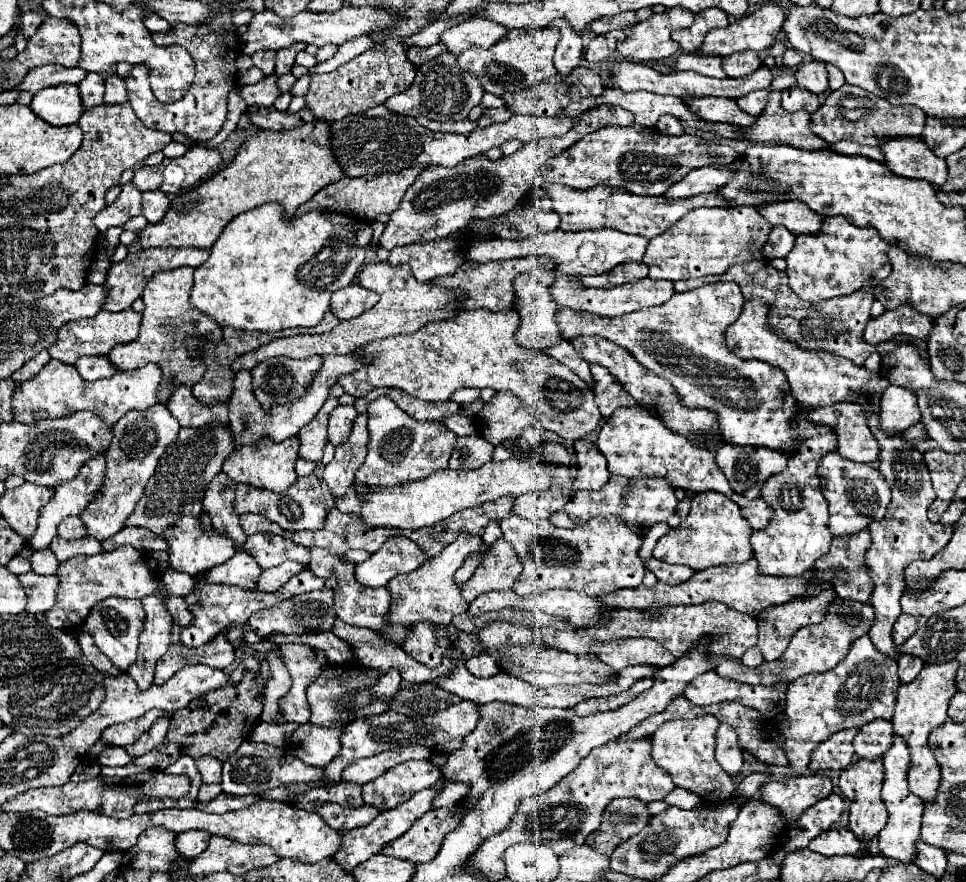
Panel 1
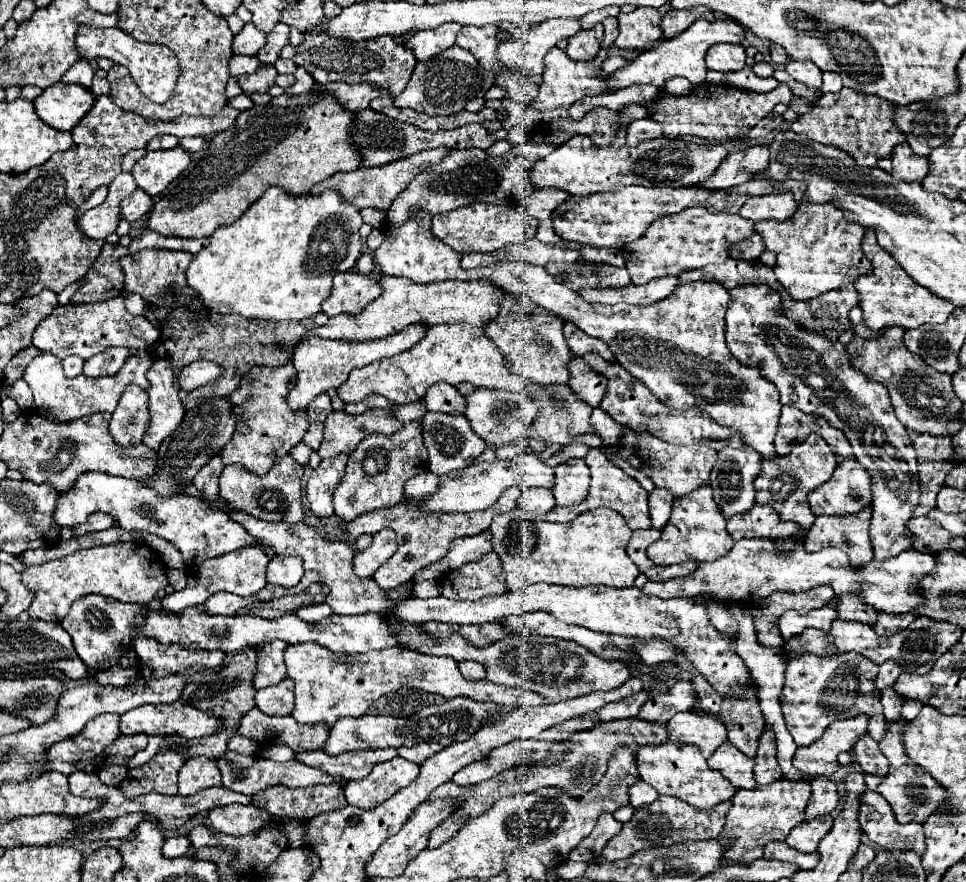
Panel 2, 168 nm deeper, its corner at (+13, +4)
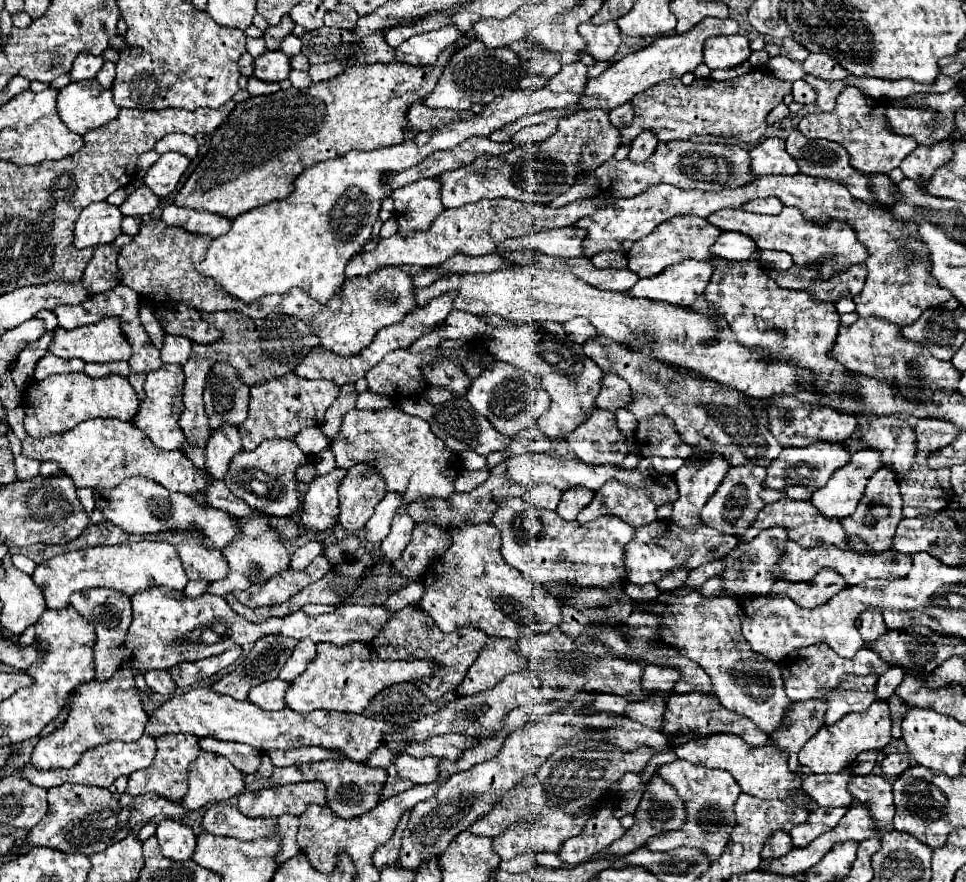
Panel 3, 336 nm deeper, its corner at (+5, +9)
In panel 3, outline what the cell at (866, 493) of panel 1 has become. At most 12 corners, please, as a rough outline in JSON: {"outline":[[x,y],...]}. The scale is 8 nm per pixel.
{"outline":[[858,450],[812,504],[826,518],[854,514],[868,478],[882,468],[878,450]]}

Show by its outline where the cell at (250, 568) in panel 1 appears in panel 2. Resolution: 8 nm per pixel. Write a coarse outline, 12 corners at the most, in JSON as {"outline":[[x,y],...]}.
{"outline":[[238,549],[188,567],[162,607],[180,613],[216,591],[246,597],[266,585],[266,557]]}

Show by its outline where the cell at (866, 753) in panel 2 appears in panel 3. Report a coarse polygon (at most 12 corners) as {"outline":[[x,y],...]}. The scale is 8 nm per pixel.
{"outline":[[888,754],[882,760],[884,776],[900,776],[910,768],[908,754]]}

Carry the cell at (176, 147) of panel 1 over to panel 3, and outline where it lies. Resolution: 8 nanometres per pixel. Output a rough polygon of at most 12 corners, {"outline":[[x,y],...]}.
{"outline":[[166,134],[156,152],[178,152],[194,160],[198,142],[188,134]]}

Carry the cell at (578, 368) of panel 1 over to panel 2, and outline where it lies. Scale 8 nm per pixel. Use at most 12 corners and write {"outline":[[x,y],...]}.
{"outline":[[580,357],[570,359],[570,389],[598,407],[606,379]]}

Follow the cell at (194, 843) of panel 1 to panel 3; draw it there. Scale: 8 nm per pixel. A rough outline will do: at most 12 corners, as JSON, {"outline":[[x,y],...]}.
{"outline":[[178,820],[156,830],[162,856],[186,862],[196,848],[194,830]]}

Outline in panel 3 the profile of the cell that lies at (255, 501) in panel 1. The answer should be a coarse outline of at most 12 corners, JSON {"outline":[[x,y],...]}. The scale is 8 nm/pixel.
{"outline":[[292,440],[240,450],[224,474],[228,490],[268,516],[300,508]]}

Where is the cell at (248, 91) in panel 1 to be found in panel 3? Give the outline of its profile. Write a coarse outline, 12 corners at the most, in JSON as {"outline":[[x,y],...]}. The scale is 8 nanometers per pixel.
{"outline":[[268,50],[254,60],[254,76],[282,82],[290,58],[282,50]]}

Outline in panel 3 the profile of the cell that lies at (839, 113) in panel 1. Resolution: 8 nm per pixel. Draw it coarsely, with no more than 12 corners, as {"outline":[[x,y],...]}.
{"outline":[[846,88],[808,114],[806,138],[842,144],[862,174],[898,168],[918,146],[884,124],[886,104]]}

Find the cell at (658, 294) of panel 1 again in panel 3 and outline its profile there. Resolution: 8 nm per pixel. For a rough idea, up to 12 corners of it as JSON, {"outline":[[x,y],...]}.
{"outline":[[678,262],[640,280],[628,294],[692,306],[712,262]]}

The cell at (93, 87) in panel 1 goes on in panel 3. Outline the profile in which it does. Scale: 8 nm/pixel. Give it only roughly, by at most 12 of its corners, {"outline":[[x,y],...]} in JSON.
{"outline":[[78,54],[70,70],[72,80],[96,78],[104,58]]}

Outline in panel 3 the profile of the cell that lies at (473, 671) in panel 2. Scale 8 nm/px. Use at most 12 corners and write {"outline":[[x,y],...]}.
{"outline":[[488,636],[456,688],[472,696],[528,670],[518,642]]}

